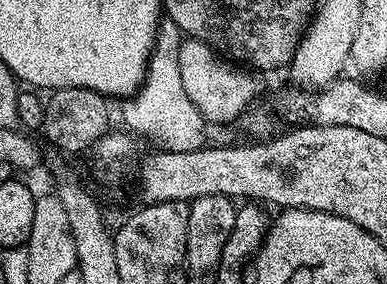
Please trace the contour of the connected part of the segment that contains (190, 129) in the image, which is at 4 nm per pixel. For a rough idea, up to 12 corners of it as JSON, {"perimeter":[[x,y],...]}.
{"perimeter":[[158,22],[140,89],[121,111],[166,151],[206,146],[207,120],[183,88],[182,33]]}

